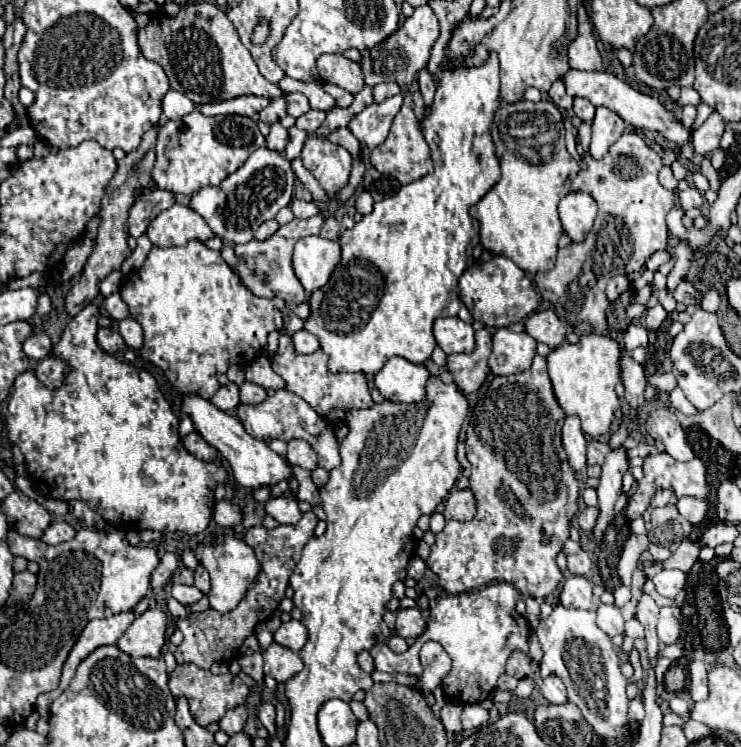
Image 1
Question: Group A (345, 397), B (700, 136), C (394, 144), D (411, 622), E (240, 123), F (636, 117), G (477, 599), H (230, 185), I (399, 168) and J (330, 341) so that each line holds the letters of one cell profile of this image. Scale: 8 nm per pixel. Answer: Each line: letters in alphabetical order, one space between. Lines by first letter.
A
B
C I
D
E
F
G
H
J

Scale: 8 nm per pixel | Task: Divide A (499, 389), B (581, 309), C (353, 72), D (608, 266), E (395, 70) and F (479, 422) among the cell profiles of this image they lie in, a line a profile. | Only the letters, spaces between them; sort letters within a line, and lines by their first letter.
A F
B D
C
E

